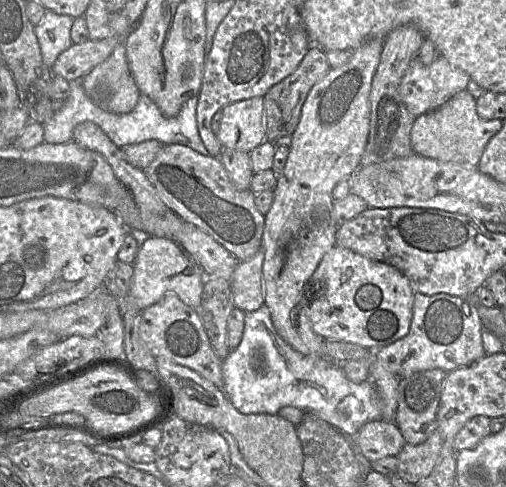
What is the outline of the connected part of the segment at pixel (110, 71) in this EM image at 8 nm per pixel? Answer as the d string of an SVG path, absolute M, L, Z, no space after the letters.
M124 43L81 79L91 101L104 111L125 114L131 112L141 95L129 69Z

